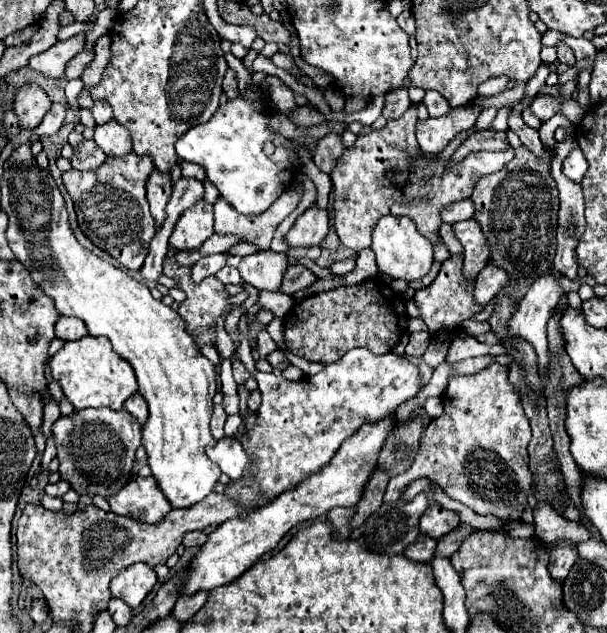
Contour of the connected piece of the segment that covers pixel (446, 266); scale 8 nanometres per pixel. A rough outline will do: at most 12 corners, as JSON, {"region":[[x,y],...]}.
{"region":[[463,255],[441,263],[413,301],[431,335],[461,335],[483,309],[463,275]]}

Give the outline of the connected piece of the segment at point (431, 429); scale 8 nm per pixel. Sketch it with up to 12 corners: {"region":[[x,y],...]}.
{"region":[[493,363],[445,411],[385,501],[427,477],[479,515],[521,519],[529,419]]}

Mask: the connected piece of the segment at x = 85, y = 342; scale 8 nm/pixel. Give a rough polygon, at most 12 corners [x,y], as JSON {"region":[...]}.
{"region":[[83,337],[49,369],[75,409],[123,409],[133,367],[109,339]]}

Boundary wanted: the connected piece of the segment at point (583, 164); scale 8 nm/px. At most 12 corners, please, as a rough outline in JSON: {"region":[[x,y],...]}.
{"region":[[579,147],[563,161],[563,173],[581,183],[587,159]]}

